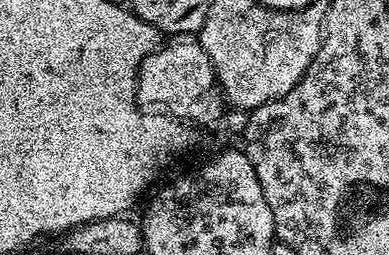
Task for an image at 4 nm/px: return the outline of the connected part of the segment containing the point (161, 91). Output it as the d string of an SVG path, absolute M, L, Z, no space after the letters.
M183 41L166 43L143 60L137 72L137 100L143 106L165 106L161 104L185 102L185 116L191 121L195 116L203 116L207 111L209 104L205 102L205 94L211 86L214 87L216 76L210 55L203 50L200 41Z

